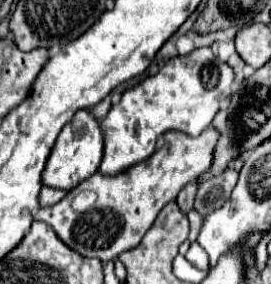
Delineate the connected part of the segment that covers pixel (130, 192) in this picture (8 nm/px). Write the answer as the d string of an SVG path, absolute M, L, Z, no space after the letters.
M206 128L200 136L192 138L182 132L166 132L162 146L144 162L134 164L130 170L124 170L116 176L106 176L96 172L90 180L84 180L74 192L92 190L96 192L96 202L86 212L72 210L74 192L66 194L54 206L40 208L34 216L52 226L56 236L72 250L86 258L98 258L102 264L114 262L122 252L134 248L158 212L172 200L176 200L178 192L194 178L198 178L204 170L210 168L214 158L214 144L218 140L218 132L214 128Z

